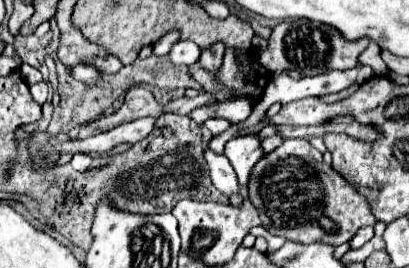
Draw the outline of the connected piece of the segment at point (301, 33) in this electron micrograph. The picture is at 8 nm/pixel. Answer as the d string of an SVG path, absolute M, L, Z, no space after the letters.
M287 20L273 28L267 48L261 54L261 64L271 72L289 72L295 70L301 76L317 76L327 70L347 70L357 64L359 54L369 46L367 38L357 42L347 42L335 28L311 22L311 20Z

